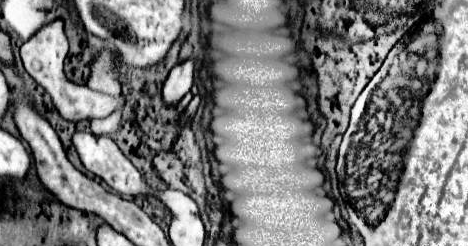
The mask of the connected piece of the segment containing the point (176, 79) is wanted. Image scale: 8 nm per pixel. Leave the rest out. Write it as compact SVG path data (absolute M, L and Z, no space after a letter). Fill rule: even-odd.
M185 59L179 65L175 65L163 85L163 99L167 105L173 105L189 93L193 85L193 73L195 73L195 59Z

